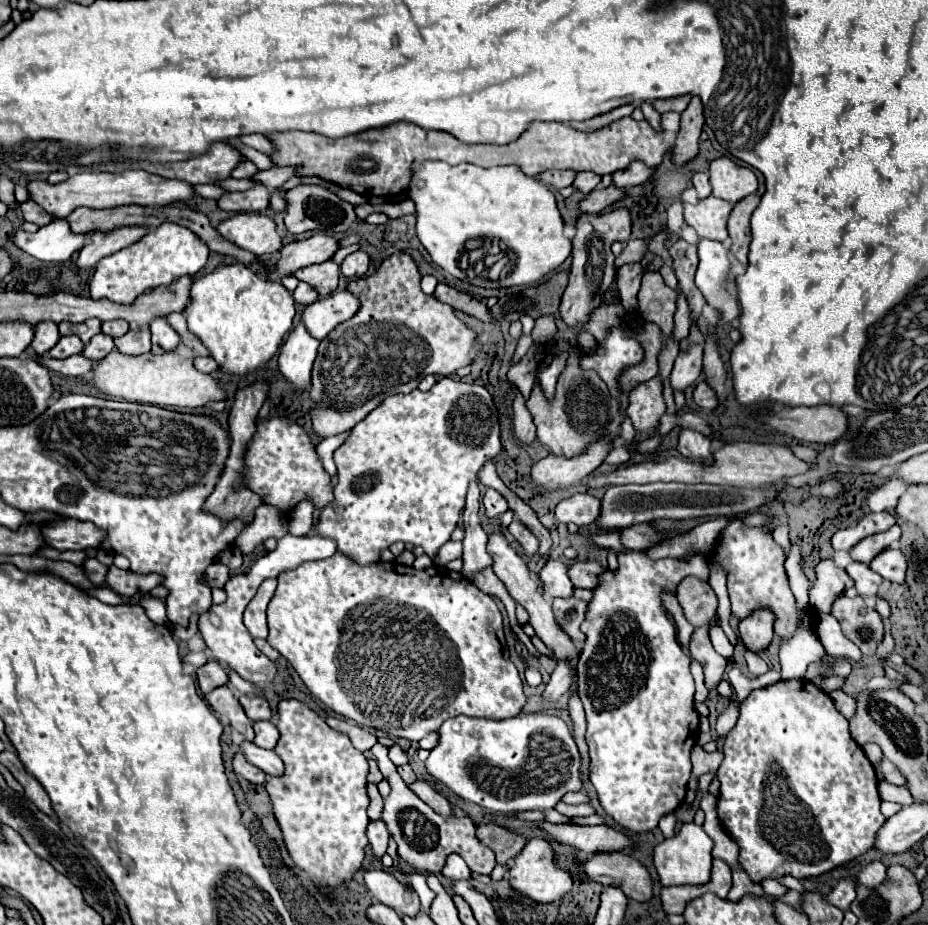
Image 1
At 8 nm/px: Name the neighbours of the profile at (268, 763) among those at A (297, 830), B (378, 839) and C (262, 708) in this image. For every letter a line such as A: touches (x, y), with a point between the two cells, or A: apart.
A: touches (283, 765)
B: apart
C: apart

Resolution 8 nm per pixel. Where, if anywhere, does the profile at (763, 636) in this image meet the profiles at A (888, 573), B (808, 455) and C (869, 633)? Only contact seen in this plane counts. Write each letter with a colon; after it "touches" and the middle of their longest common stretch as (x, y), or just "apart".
A: apart
B: apart
C: apart

